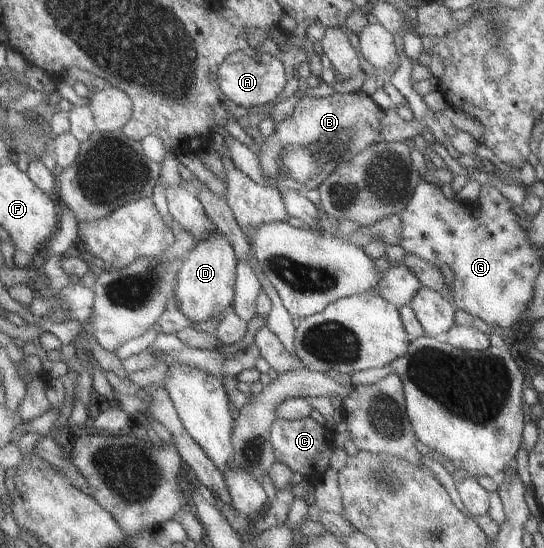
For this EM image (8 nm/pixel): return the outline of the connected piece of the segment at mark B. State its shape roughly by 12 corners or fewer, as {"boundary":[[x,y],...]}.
{"boundary":[[365,92],[306,94],[275,123],[259,166],[304,192],[381,141]]}

